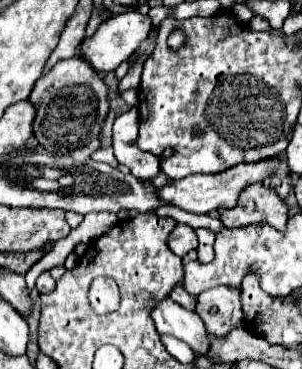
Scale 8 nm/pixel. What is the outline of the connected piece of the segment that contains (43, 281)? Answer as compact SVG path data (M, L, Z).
M44 271L44 273L38 277L36 287L38 287L40 293L52 293L52 287L56 287L56 281L50 277L48 271Z

